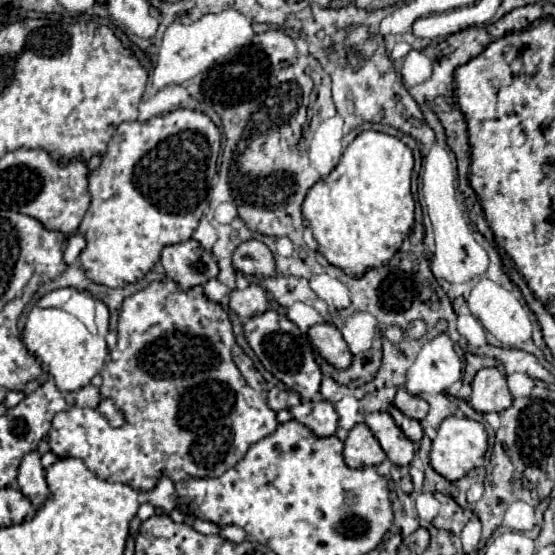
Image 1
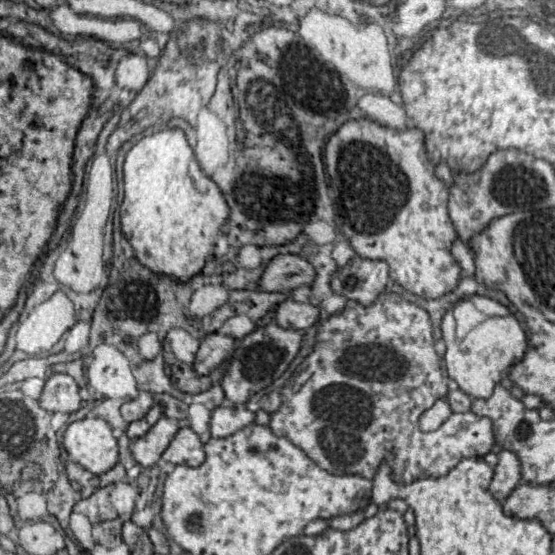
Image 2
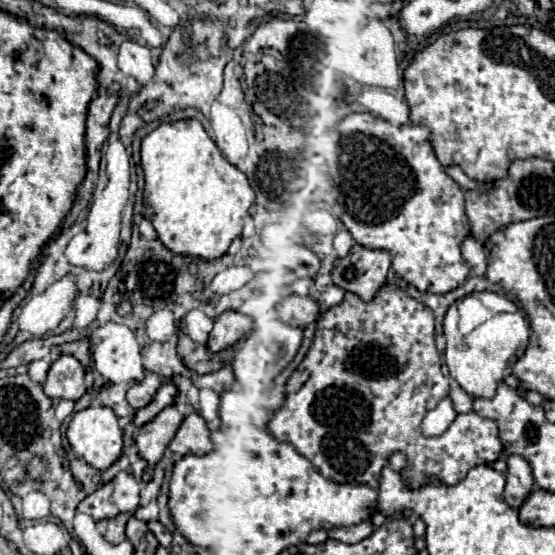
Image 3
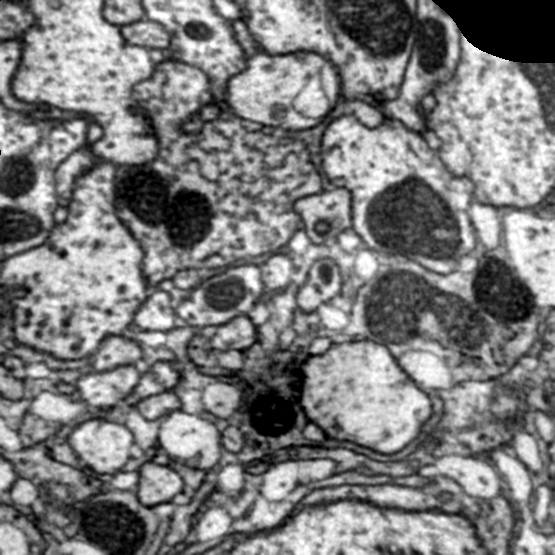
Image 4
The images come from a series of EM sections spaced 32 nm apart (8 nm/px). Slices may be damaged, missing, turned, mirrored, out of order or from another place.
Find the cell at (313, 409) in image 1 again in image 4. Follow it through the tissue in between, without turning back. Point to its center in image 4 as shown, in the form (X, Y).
(155, 314)

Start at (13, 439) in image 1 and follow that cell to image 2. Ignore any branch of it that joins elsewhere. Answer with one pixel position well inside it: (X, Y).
(541, 443)

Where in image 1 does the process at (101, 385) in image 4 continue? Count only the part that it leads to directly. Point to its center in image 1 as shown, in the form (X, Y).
(398, 450)

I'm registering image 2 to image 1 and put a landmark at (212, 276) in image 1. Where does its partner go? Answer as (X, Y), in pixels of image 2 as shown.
(339, 292)

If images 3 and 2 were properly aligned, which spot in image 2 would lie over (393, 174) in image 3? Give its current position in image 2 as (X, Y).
(387, 182)

